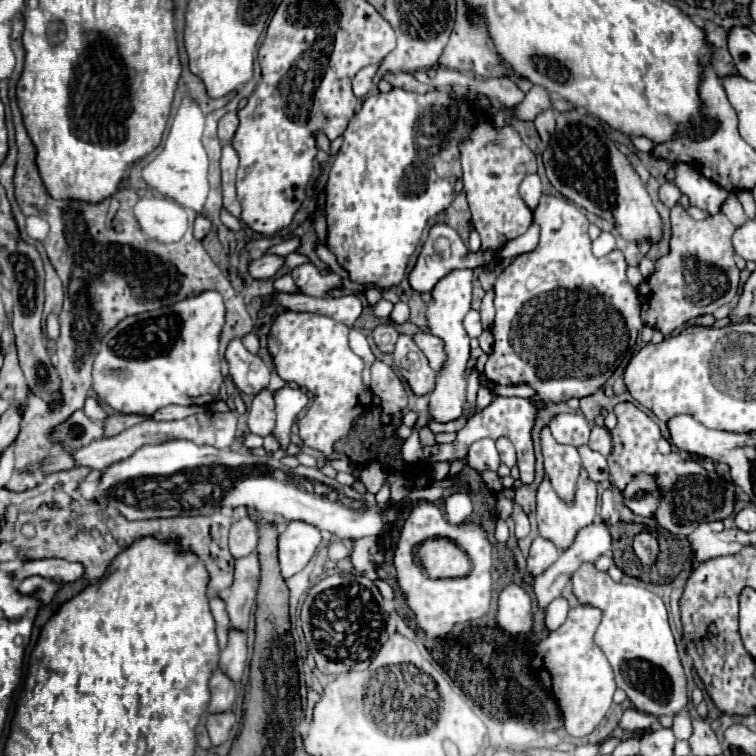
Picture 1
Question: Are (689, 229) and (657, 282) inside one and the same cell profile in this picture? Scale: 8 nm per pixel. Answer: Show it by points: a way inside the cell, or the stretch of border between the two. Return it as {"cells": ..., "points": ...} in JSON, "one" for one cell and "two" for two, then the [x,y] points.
{"cells":"one","points":[[675,256]]}

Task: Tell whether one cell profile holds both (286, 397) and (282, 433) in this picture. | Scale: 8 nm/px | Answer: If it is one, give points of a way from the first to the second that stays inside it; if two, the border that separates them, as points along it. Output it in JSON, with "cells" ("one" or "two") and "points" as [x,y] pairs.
{"cells":"one","points":[[285,415]]}

